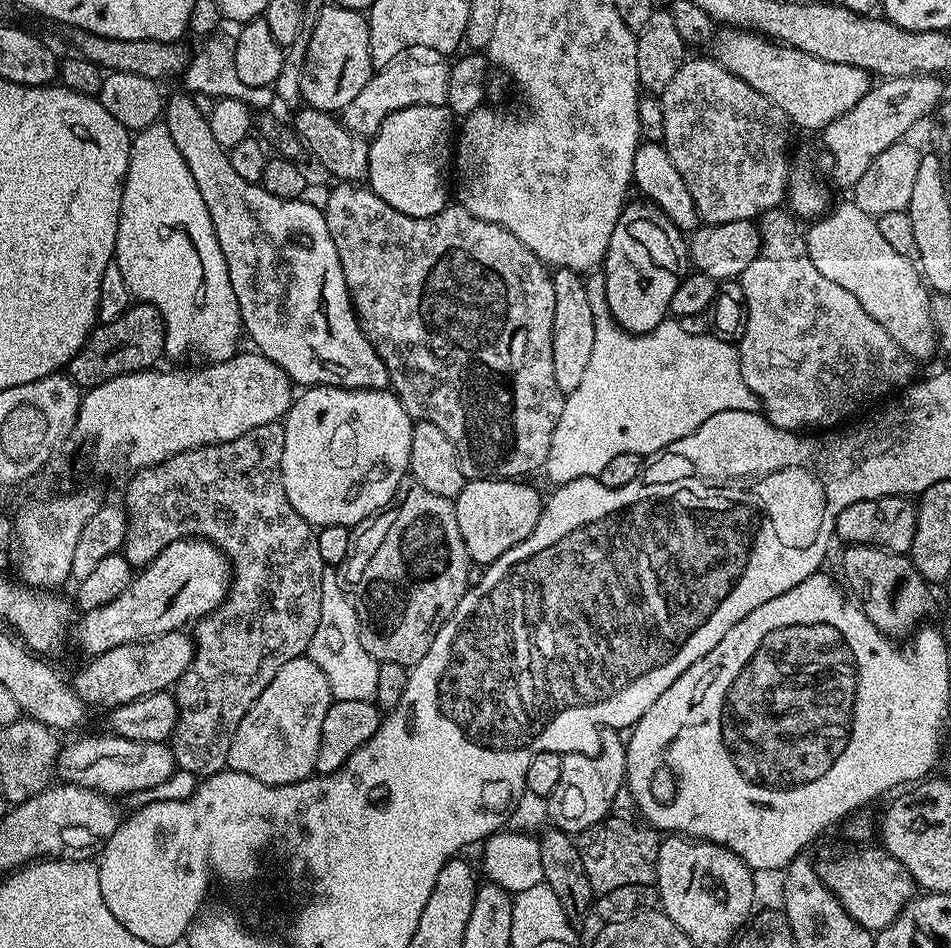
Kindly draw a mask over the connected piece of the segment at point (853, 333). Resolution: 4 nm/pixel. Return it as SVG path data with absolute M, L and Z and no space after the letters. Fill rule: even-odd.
M784 206L771 208L759 217L760 256L754 258L754 262L750 262L750 266L746 266L746 270L738 278L744 295L744 311L746 313L743 319L743 331L738 337L742 378L746 378L746 386L750 386L752 393L760 399L763 415L767 416L768 421L774 426L787 430L832 430L835 429L832 428L835 424L850 419L863 404L868 404L871 400L881 399L880 401L883 401L907 388L917 375L917 373L915 374L917 365L912 357L900 351L894 338L890 338L890 334L886 334L886 330L882 330L882 326L878 322L874 322L874 318L870 318L870 314L866 314L866 310L862 310L862 302L858 302L858 298L854 298L854 294L850 294L850 290L842 290L842 286L838 286L838 282L830 282L830 278L822 278L822 274L818 274L814 262L810 262L808 242L805 233L799 226L801 227L797 217Z

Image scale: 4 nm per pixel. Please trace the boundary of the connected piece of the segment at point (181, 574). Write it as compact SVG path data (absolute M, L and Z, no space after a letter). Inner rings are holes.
M189 538L170 542L170 546L162 549L149 564L143 565L133 575L132 584L126 586L126 590L122 590L122 594L118 594L118 598L114 598L114 602L110 602L106 606L87 609L83 613L84 617L81 620L79 617L75 621L74 640L76 636L77 646L85 652L85 657L91 658L114 646L139 640L151 640L154 636L164 636L168 632L181 631L185 626L208 616L224 601L224 597L228 594L231 578L232 565L229 564L228 557L219 548L214 547L210 541Z

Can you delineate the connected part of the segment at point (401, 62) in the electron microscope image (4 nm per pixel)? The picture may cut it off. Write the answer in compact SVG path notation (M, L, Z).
M410 46L402 50L386 68L373 71L372 77L362 86L362 91L354 97L354 102L346 106L342 113L342 123L352 132L371 138L390 114L415 104L447 105L450 64L445 53L430 46Z

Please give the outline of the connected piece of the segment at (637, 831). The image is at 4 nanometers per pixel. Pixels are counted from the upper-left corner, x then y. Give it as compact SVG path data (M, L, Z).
M609 815L578 836L580 861L590 878L593 893L600 898L631 884L655 885L656 882L661 833L639 819L616 815Z

